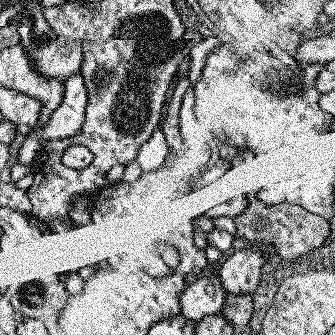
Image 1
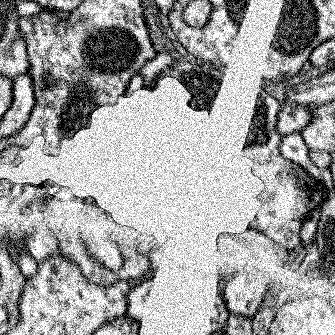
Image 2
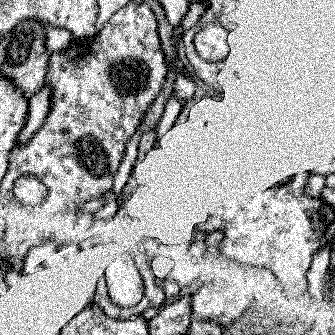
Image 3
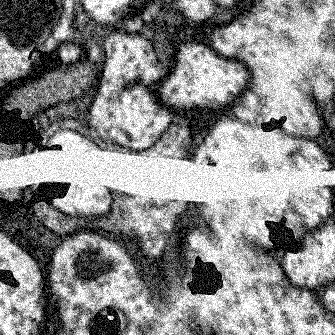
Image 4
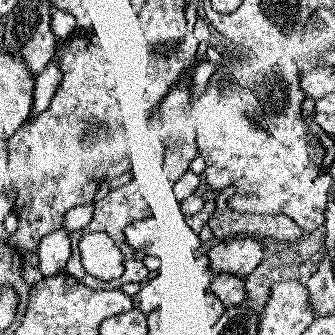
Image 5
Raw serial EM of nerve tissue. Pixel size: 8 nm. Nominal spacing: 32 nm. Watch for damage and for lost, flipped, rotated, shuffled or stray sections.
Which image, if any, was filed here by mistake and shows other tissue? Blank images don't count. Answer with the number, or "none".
4

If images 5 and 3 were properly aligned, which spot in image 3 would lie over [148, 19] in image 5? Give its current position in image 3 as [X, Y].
[110, 40]

